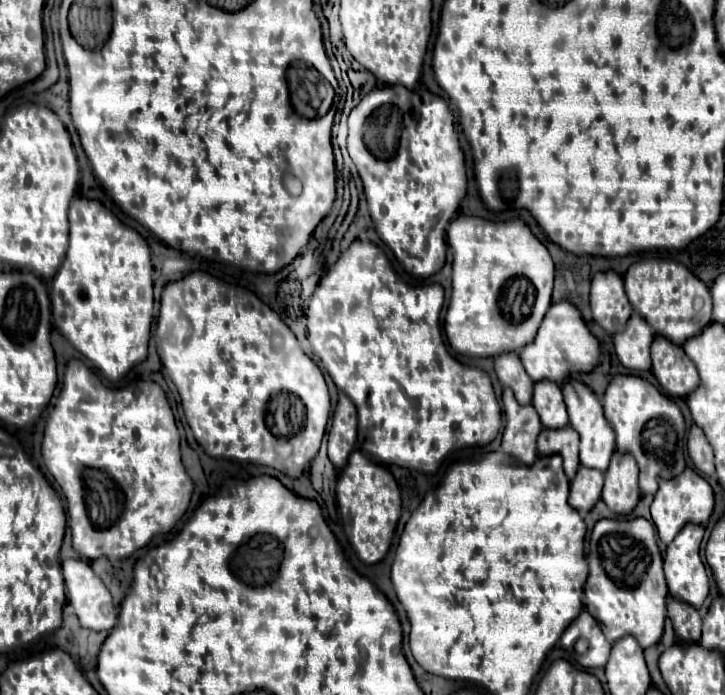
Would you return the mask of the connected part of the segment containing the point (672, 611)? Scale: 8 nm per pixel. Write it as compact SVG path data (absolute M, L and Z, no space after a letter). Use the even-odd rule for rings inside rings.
M668 598L668 616L674 624L678 642L682 642L682 644L700 642L702 618L694 606L690 606L682 600L676 600L676 598Z

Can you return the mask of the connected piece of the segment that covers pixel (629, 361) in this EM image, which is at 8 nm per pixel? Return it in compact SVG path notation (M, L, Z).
M632 314L626 328L614 334L614 348L618 360L628 370L650 370L650 344L654 332L640 314Z

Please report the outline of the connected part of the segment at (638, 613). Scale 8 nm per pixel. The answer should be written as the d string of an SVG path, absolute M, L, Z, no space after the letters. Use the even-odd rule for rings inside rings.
M644 518L634 520L600 520L596 522L592 536L590 536L590 576L584 584L584 606L586 610L598 620L602 632L610 642L616 642L622 636L634 636L642 648L658 644L664 620L666 620L666 580L662 572L662 556L656 544L656 530L654 524Z

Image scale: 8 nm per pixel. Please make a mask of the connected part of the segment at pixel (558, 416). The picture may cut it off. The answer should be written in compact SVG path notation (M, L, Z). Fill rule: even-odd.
M542 380L534 386L534 400L532 406L536 408L540 422L544 428L558 430L562 426L568 426L568 414L562 398L562 390L558 384Z

